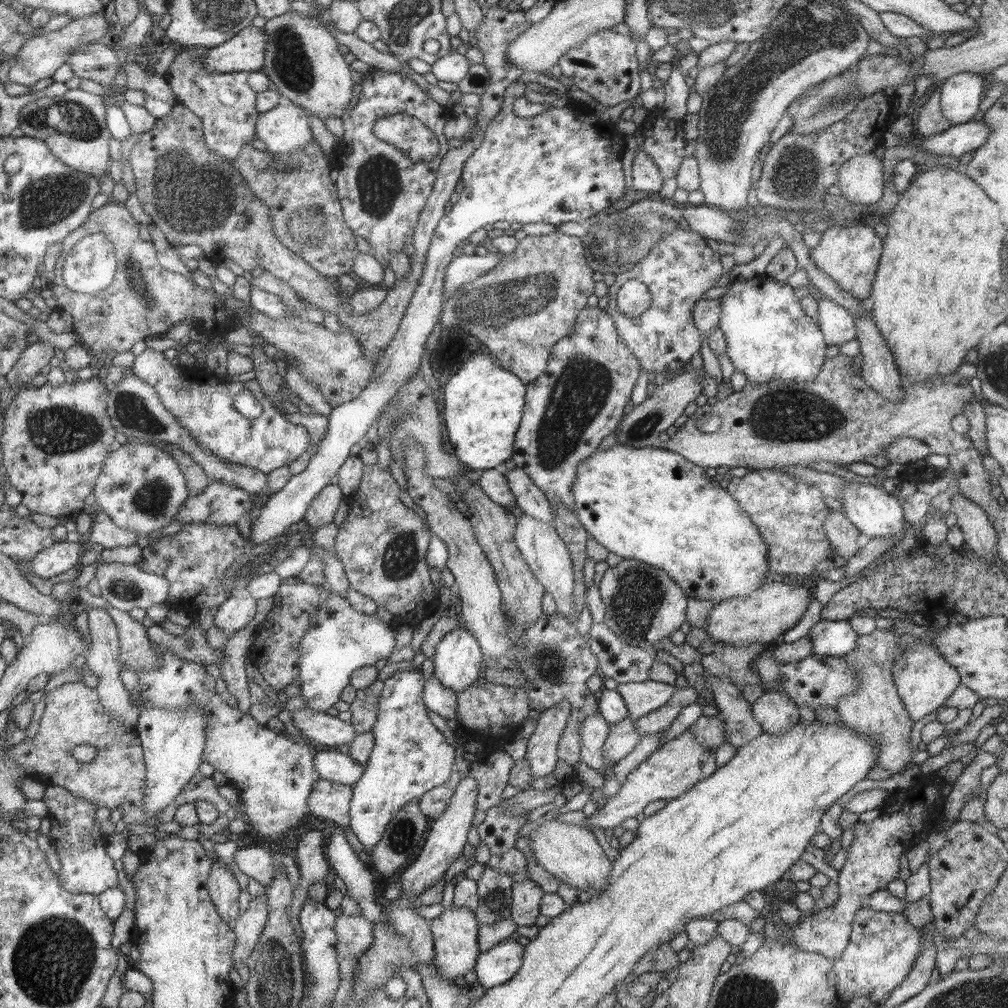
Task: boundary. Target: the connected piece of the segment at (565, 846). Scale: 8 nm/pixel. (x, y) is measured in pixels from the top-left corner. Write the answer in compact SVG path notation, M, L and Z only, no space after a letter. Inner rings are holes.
M552 818L540 824L529 835L532 838L530 846L536 863L546 872L559 878L562 883L576 887L580 891L587 886L592 886L597 892L603 892L606 888L606 881L612 873L613 863L608 860L608 856L598 844L592 831L574 824L565 824L558 818Z

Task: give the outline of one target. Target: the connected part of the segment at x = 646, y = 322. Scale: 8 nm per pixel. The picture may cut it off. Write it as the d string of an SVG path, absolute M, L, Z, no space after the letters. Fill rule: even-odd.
M679 227L676 230L662 234L661 240L652 247L651 253L640 262L637 262L634 268L617 275L614 284L609 286L607 296L610 298L610 302L606 312L615 320L624 344L627 344L628 350L636 355L636 359L640 360L640 366L644 367L646 373L656 373L656 375L678 374L678 368L686 368L686 362L700 350L700 332L699 328L696 327L695 319L692 319L692 306L702 300L702 296L708 289L716 286L722 274L725 273L722 264L720 264L720 255L718 252L712 252L706 246L702 234ZM628 280L643 282L651 292L651 308L637 318L625 316L617 308L616 294Z

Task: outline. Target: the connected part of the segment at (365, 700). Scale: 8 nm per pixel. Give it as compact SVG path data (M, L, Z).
M376 680L365 689L357 689L356 698L350 703L352 712L351 724L355 727L356 736L371 730L376 722L378 701L384 683Z

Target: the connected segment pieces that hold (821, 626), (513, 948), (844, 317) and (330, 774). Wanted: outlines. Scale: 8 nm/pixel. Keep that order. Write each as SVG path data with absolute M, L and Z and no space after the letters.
M821 620L806 637L812 639L813 654L844 657L856 650L859 634L848 620Z
M516 937L506 939L490 950L479 954L476 974L478 983L487 989L503 985L519 972L525 946Z
M822 298L818 302L818 323L826 338L827 347L838 346L856 339L854 317L848 310L830 300Z
M318 751L313 758L318 777L330 782L353 786L363 777L365 767L350 754L339 751Z

